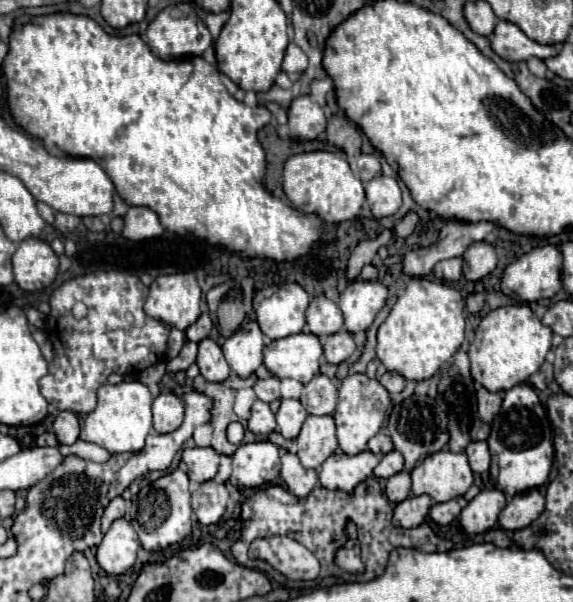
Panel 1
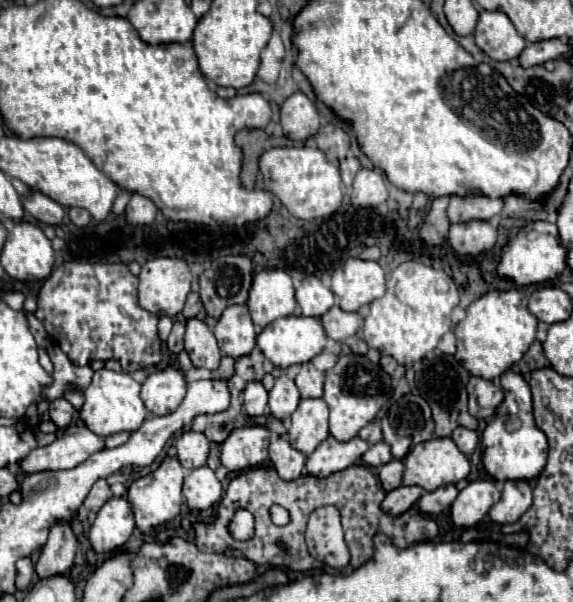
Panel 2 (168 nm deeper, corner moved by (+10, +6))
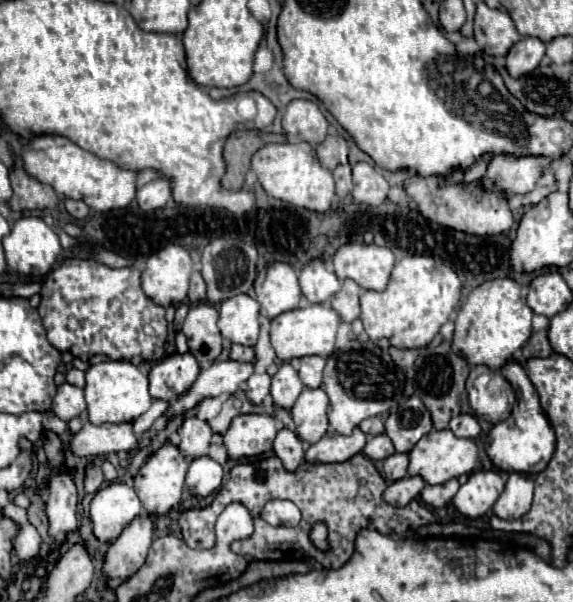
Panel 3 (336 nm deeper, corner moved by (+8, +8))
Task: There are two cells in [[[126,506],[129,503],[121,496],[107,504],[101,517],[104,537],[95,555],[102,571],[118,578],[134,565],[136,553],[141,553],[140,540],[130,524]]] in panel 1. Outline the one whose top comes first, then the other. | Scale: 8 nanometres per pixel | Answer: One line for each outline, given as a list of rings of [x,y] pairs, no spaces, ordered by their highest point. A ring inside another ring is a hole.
[[[121,496],[110,500],[101,517],[101,530],[103,534],[108,532],[108,529],[110,529],[116,519],[128,517],[129,514],[126,514],[126,506],[129,506],[129,503]]]
[[[128,517],[116,519],[97,548],[95,557],[102,571],[118,578],[134,565],[136,553],[141,553],[138,534]]]

